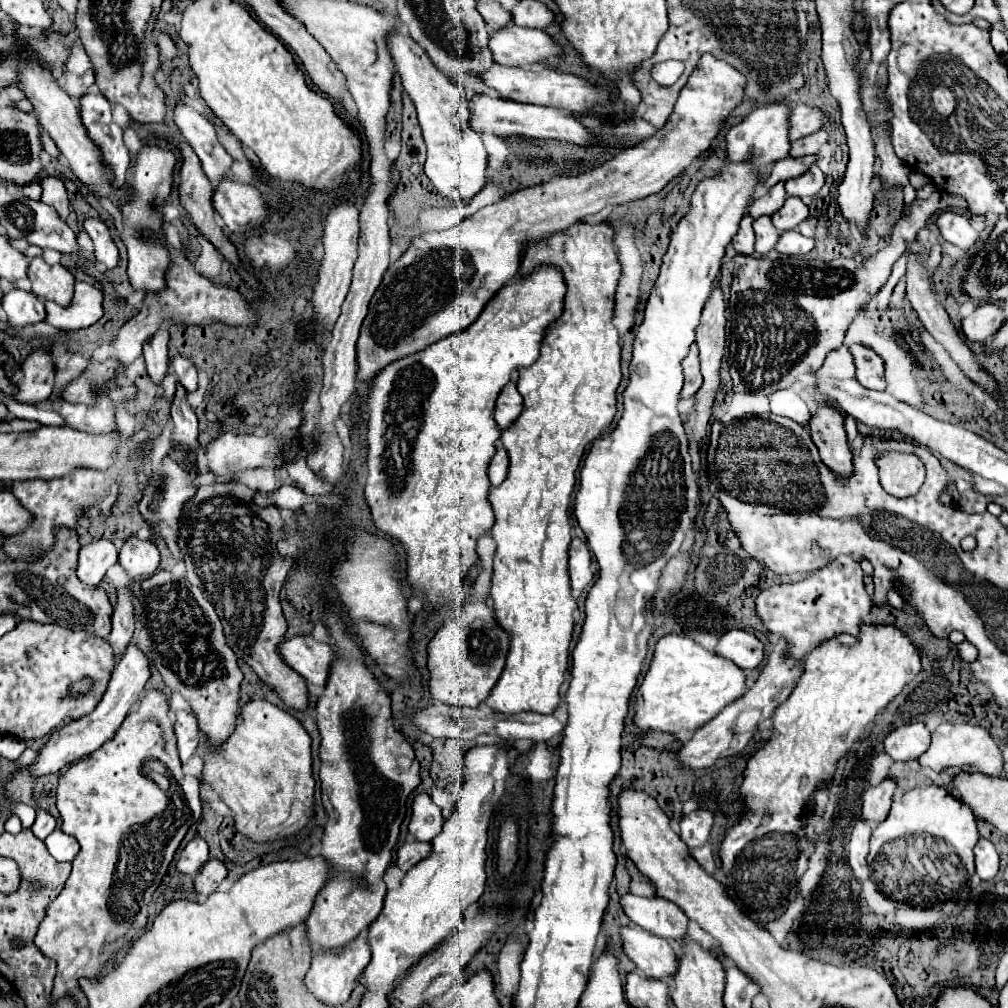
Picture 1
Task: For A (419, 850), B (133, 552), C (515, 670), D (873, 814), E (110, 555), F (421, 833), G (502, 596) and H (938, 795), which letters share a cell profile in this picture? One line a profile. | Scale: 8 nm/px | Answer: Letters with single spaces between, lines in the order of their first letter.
A
B
C G
D
E
F
H

